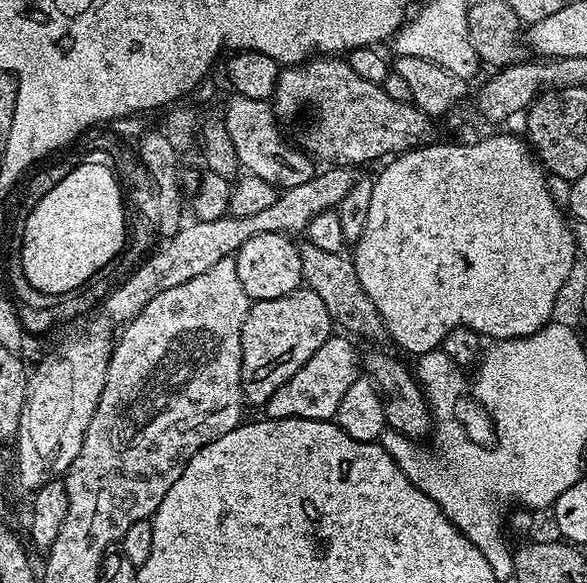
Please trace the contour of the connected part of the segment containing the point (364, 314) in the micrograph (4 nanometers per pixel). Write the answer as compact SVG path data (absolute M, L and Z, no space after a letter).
M303 241L299 245L300 257L302 258L303 283L314 290L322 302L326 305L327 313L337 327L345 333L352 332L368 339L380 340L387 337L387 328L384 319L371 302L370 296L362 289L355 263L343 253L328 252L317 248L309 241Z

